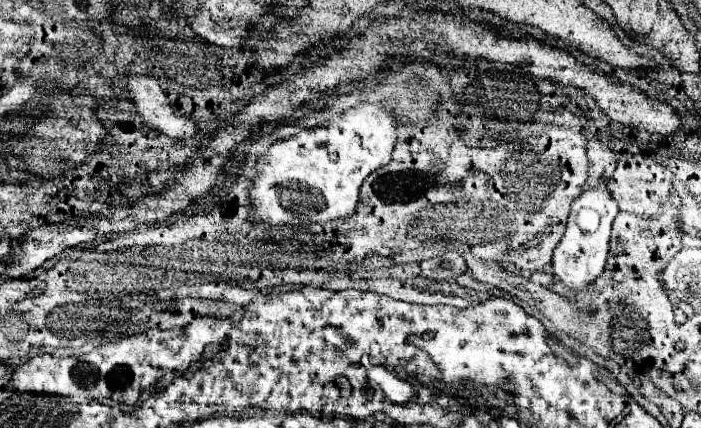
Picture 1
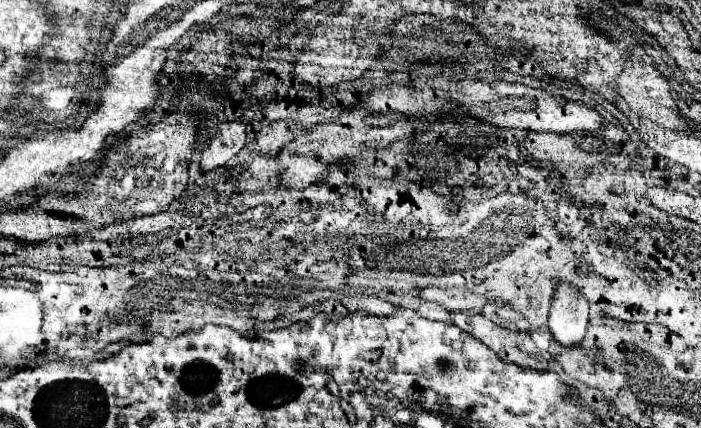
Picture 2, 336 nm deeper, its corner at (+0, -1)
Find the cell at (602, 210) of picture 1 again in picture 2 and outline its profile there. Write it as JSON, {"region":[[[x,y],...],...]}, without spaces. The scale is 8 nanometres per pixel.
{"region":[[[560,281],[556,285],[548,327],[558,343],[570,347],[578,345],[584,339],[590,309],[588,305],[588,299],[572,283]]]}

